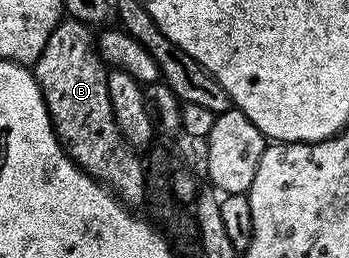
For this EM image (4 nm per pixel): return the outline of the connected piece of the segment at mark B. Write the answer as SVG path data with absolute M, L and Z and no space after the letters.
M70 19L60 20L59 26L53 31L53 35L49 35L49 43L45 43L45 51L41 51L41 55L35 60L33 72L43 92L43 98L47 104L47 110L51 116L55 134L59 136L59 142L62 143L63 148L67 150L67 153L75 161L75 164L81 166L90 177L94 177L95 180L100 181L102 185L106 185L124 205L128 207L139 207L135 205L142 206L147 196L147 170L145 168L145 161L142 156L138 157L138 155L135 154L138 153L136 146L130 145L130 143L124 139L122 131L117 127L117 119L113 119L113 107L109 103L109 87L107 86L109 69L108 66L104 65L103 58L99 56L97 37L93 32L92 26L85 24L84 21L73 21Z

